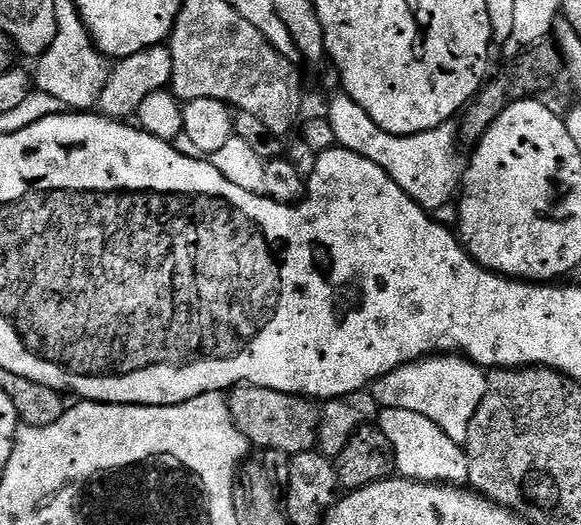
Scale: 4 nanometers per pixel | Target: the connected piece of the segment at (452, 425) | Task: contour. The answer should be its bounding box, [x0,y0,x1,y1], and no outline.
[369,353,488,444]

